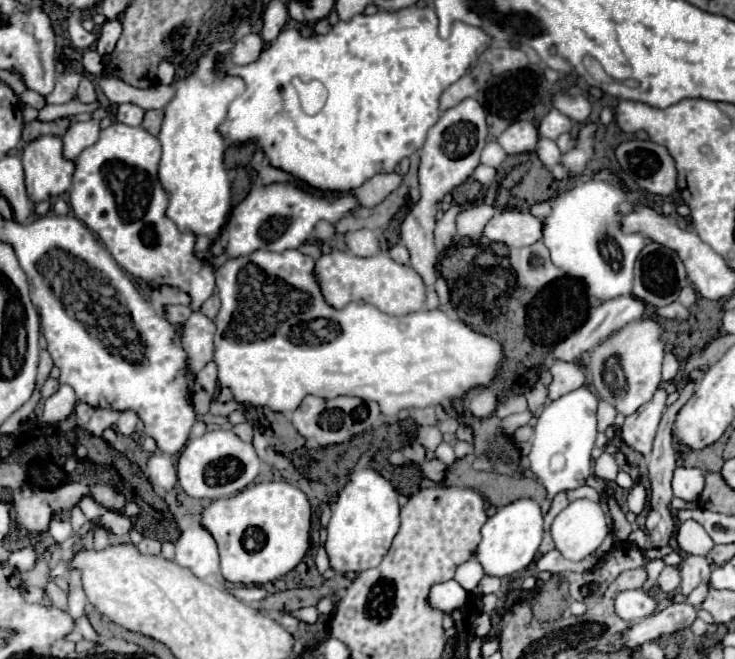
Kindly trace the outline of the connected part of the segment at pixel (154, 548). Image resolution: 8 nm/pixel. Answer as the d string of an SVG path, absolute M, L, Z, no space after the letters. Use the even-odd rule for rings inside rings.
M143 537L143 541L137 545L137 549L145 555L159 555L161 551L161 543L157 539L151 539L151 537Z

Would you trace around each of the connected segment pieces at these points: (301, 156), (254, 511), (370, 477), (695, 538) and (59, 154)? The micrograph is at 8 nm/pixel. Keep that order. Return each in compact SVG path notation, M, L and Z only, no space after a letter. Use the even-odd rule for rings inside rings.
M415 5L411 7L411 11L397 11L397 13L387 13L387 11L377 11L375 15L355 15L355 19L351 19L349 23L343 23L339 21L337 25L333 25L333 29L327 33L327 35L313 35L313 37L301 37L297 29L285 29L281 31L279 39L271 45L267 45L261 53L261 57L251 63L251 65L245 65L245 67L237 67L233 65L231 67L231 75L239 75L243 77L247 89L243 95L239 95L231 105L229 105L229 115L227 119L223 121L223 127L219 127L219 131L223 131L223 135L227 139L231 139L233 143L245 143L249 139L255 139L261 143L265 155L269 157L271 165L273 167L279 167L295 177L299 177L301 181L309 183L311 187L315 189L325 189L325 191L349 191L349 189L357 189L363 181L367 181L369 177L377 175L377 173L389 173L397 167L397 163L403 159L403 157L409 157L413 155L415 151L419 151L425 143L425 137L427 137L427 131L437 123L439 119L439 95L451 85L455 83L457 79L461 79L467 69L471 67L471 63L491 45L491 39L487 39L487 35L483 31L479 31L477 27L471 27L471 25L465 25L465 23L453 23L451 27L451 35L447 39L441 39L439 33L437 33L437 15L433 11L431 5L423 7L423 5ZM293 77L301 77L301 79L319 79L327 91L329 91L329 99L325 103L325 107L309 117L303 113L301 105L299 105L299 99L297 99L297 91L291 87L291 79Z
M259 471L264 474L259 483L249 483L245 491L237 493L235 497L221 497L213 501L201 513L201 527L211 533L219 547L221 555L221 575L229 583L243 583L243 585L263 585L275 581L289 573L307 553L309 549L309 521L311 521L311 507L305 493L285 481L271 479L271 471Z
M357 467L349 473L343 491L333 503L327 527L327 555L337 573L363 571L377 567L391 547L399 529L399 501L395 487L375 469Z
M689 519L677 529L677 545L689 555L707 555L713 549L713 539L697 521Z
M41 135L27 145L21 155L25 167L25 185L31 201L45 201L57 195L63 195L71 187L71 179L75 173L75 161L65 159L63 155L63 139L57 135Z

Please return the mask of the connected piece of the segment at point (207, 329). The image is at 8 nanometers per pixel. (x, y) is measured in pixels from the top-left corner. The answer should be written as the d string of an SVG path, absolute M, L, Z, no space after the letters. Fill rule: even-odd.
M194 312L185 322L179 345L187 353L187 361L185 361L187 375L197 377L197 373L213 359L215 330L214 322L201 312Z

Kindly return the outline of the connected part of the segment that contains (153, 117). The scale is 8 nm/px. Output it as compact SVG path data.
M147 111L147 113L145 113L145 119L143 119L143 127L145 127L149 133L157 135L159 129L161 129L161 121L163 121L163 113L161 113L161 111Z

